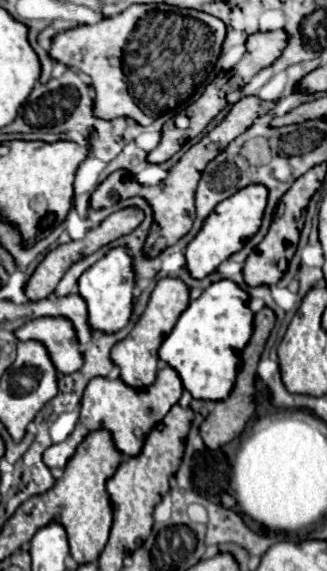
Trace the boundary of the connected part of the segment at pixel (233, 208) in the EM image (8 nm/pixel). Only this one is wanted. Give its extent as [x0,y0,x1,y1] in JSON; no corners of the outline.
[186,184,268,280]

